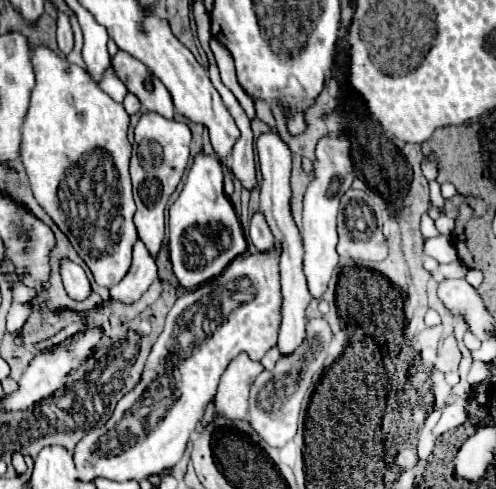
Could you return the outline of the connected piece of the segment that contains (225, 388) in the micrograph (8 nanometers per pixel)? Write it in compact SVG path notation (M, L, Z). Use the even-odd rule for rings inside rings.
M246 352L238 354L220 378L216 392L216 414L222 414L230 420L246 418L248 392L262 370L264 366L260 360L252 360Z

